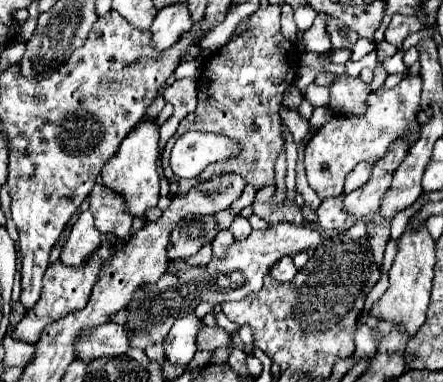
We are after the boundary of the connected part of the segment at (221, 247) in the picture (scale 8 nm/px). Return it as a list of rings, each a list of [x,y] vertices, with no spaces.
[[[221,230],[219,236],[215,236],[215,240],[213,240],[213,254],[223,258],[233,242],[235,242],[235,238],[231,236],[231,232],[229,230]]]

